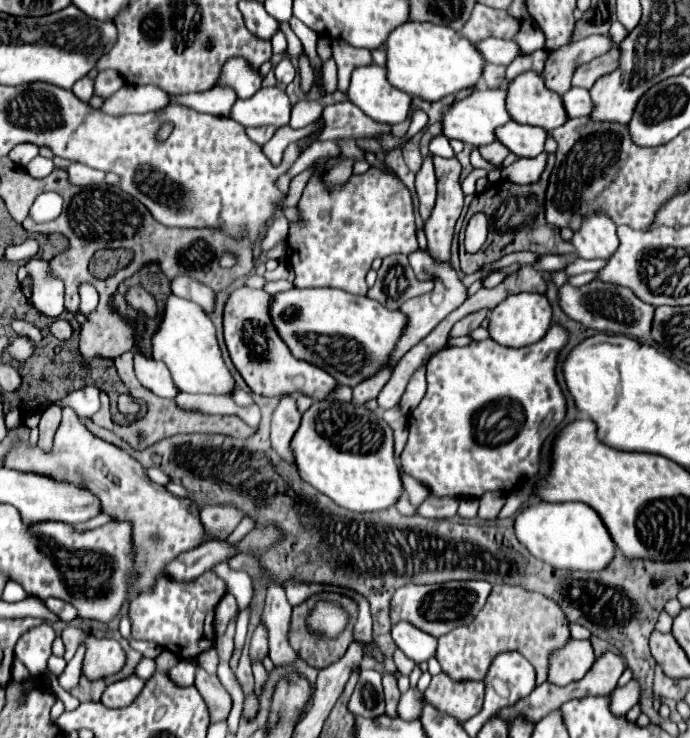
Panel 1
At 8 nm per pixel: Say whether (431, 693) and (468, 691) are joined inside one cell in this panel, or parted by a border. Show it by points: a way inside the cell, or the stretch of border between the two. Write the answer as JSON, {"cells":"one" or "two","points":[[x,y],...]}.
{"cells":"one","points":[[468,693]]}

